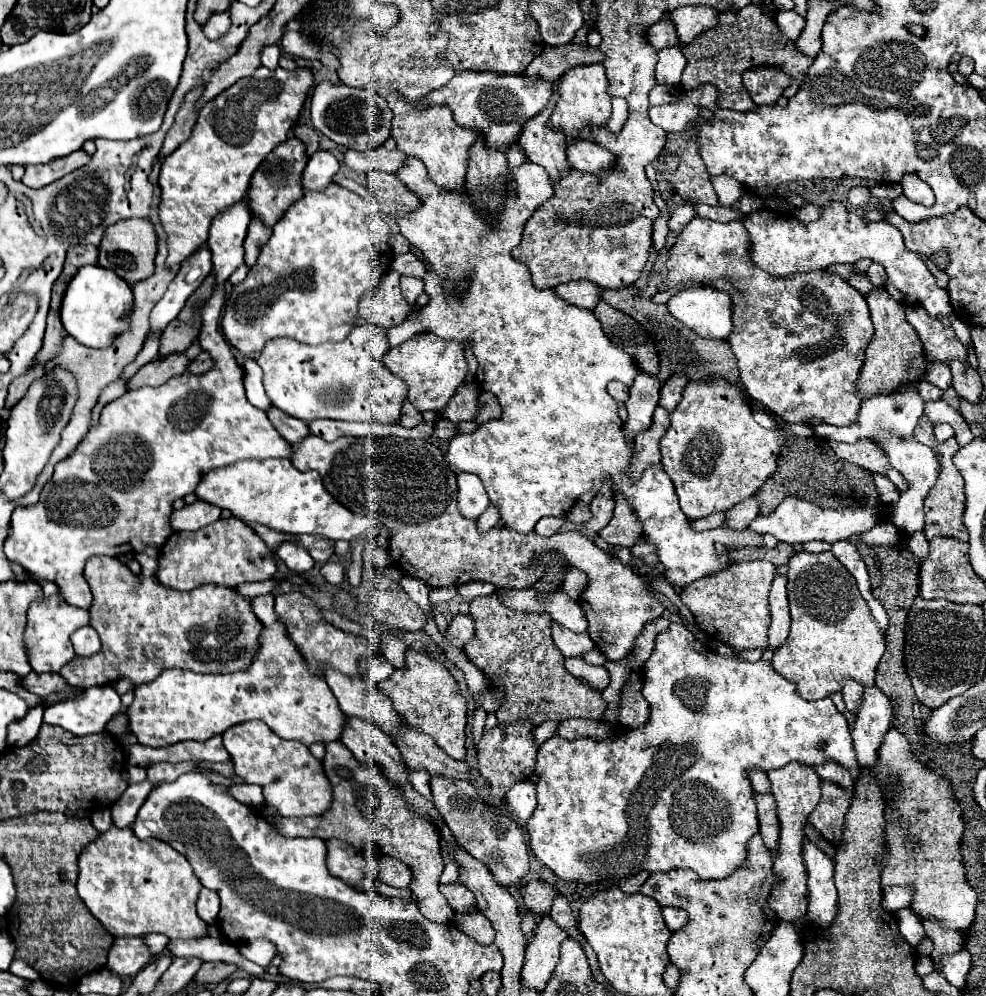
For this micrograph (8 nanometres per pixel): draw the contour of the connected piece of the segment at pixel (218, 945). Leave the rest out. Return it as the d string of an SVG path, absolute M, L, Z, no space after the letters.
M200 938L200 940L170 940L168 950L182 958L200 958L204 962L226 962L238 966L250 978L264 976L264 968L246 960L236 946L228 944L224 938Z

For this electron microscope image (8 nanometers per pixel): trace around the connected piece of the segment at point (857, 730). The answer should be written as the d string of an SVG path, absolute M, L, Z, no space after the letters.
M876 686L864 690L862 708L852 724L854 750L862 768L876 766L876 762L868 760L876 760L876 734L884 736L886 732L886 726L882 722L882 714L886 712L886 702L888 698Z

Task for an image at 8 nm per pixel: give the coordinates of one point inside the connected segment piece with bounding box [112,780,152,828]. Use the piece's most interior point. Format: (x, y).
(124, 812)

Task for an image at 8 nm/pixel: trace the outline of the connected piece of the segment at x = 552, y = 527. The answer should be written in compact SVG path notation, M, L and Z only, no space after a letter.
M542 518L536 524L534 532L542 534L542 536L552 536L552 534L556 534L564 526L564 522L566 522L566 518Z

